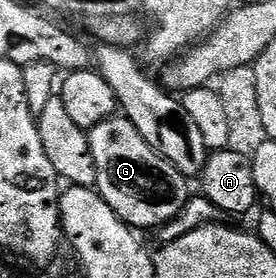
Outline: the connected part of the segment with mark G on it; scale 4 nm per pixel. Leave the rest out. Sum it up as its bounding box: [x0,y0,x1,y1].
[88,116,192,231]

